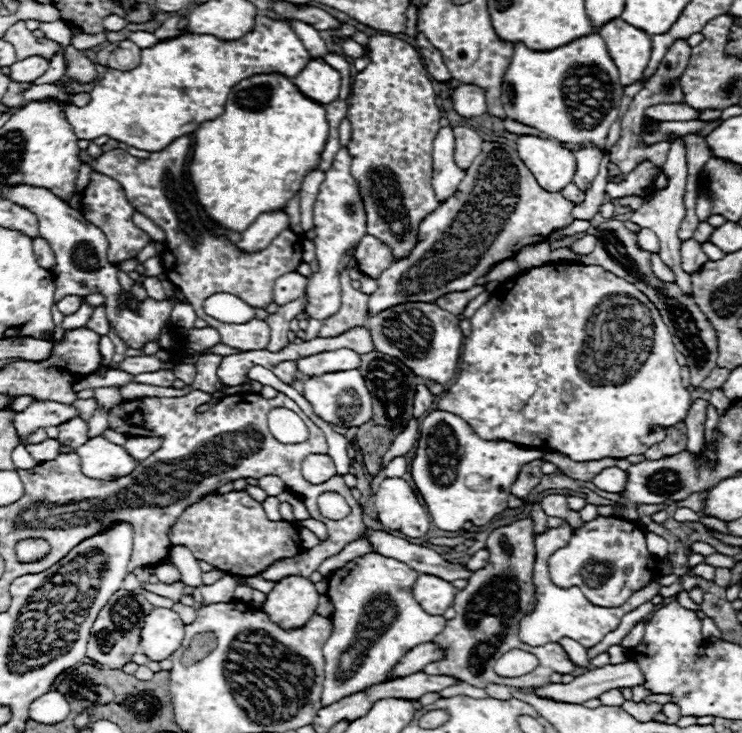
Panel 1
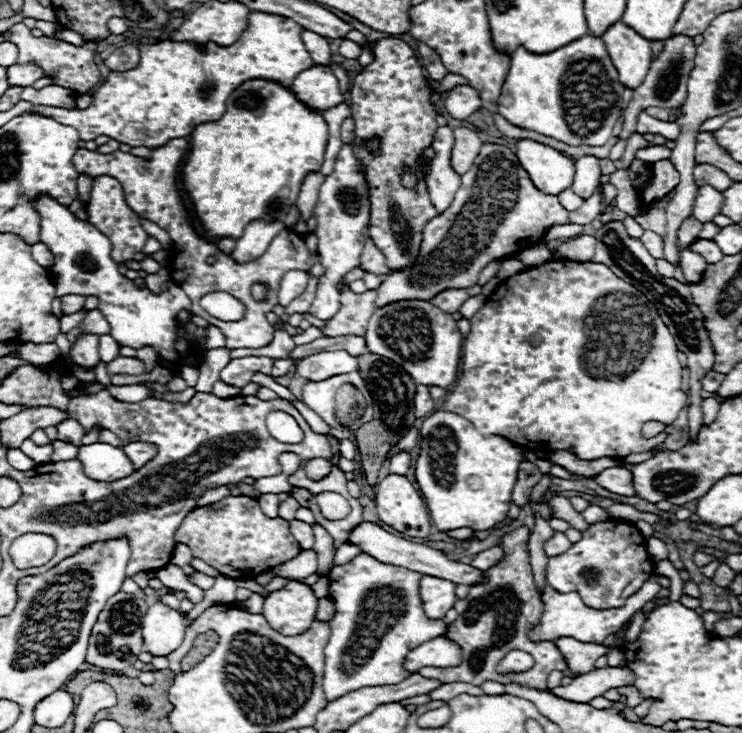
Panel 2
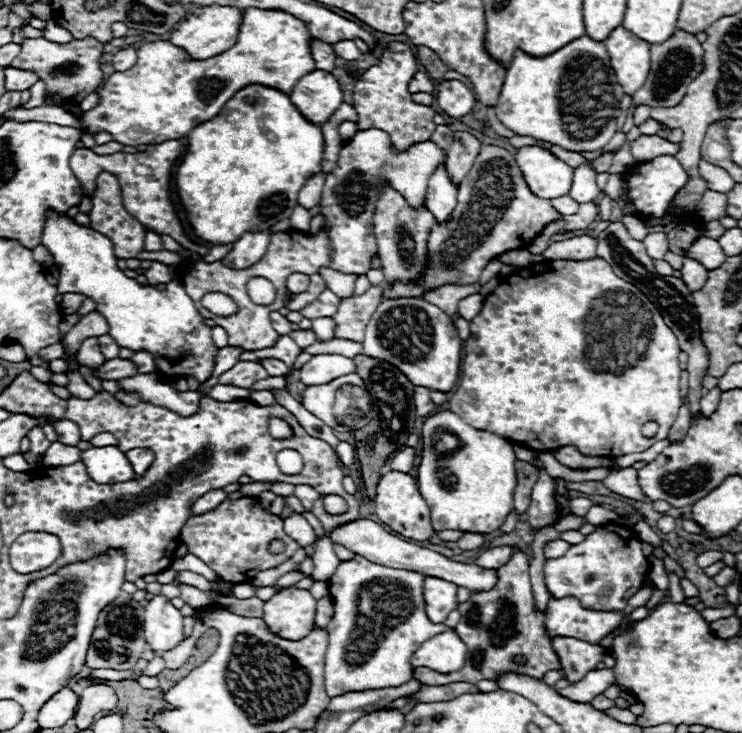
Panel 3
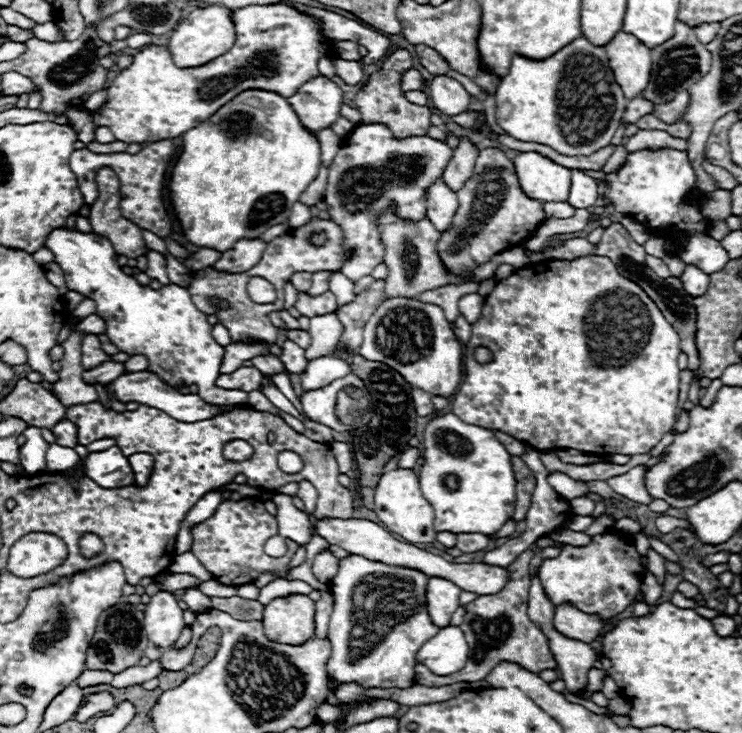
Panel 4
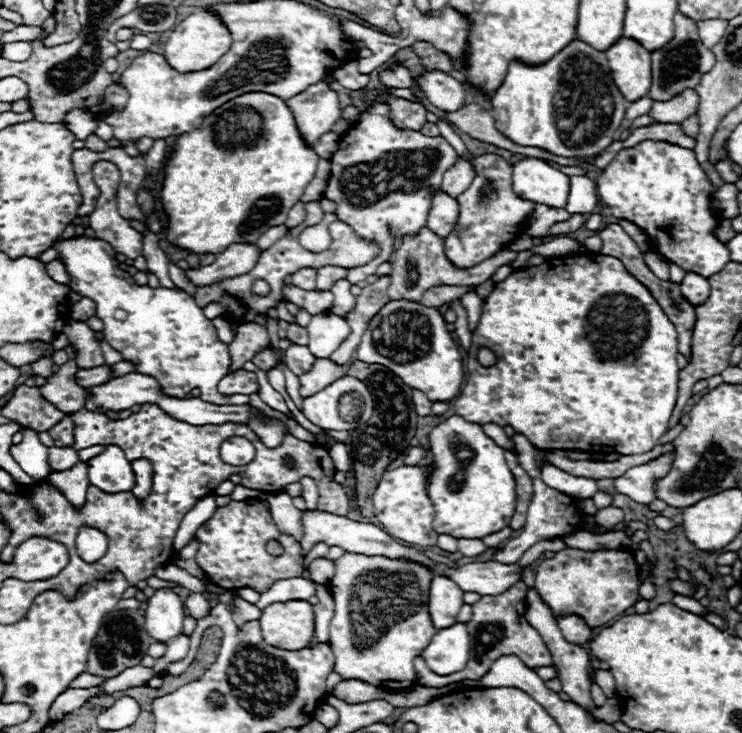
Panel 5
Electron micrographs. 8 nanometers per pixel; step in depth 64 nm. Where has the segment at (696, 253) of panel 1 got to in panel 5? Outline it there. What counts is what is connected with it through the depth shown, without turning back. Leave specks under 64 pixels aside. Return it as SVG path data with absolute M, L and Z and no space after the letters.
M686 272L686 276L684 276L684 280L682 280L680 286L682 286L684 298L688 298L692 304L704 302L706 296L710 294L708 278L702 278L702 276L696 274L696 272Z

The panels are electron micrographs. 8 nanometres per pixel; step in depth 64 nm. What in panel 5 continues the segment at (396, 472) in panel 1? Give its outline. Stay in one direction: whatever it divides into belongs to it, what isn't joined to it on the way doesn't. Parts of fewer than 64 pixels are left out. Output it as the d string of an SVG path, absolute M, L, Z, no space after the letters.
M416 446L416 448L408 450L408 454L404 456L404 464L406 464L406 466L408 466L408 464L410 464L410 466L416 466L424 456L426 456L426 450L424 450L422 446Z

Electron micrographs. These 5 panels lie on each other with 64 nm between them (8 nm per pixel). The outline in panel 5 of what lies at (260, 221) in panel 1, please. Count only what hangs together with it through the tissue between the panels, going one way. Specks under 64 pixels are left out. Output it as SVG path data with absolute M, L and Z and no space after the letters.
M234 244L226 248L222 254L218 254L210 266L188 270L186 274L196 286L206 286L222 278L246 274L258 262L258 256L260 248L256 244Z

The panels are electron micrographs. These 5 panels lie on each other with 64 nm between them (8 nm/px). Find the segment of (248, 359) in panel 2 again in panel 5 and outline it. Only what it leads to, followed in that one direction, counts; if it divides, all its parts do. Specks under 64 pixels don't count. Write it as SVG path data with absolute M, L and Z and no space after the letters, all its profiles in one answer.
M236 370L218 382L218 390L224 394L252 394L258 392L258 378L254 372Z

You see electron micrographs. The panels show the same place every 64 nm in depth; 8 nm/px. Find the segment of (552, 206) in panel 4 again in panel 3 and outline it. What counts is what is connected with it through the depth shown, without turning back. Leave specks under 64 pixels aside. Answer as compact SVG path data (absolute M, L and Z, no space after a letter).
M566 194L566 196L562 196L562 198L556 198L556 200L552 200L552 202L554 202L554 208L556 208L556 210L562 210L562 212L564 212L564 216L574 214L574 212L578 210L578 206L580 206L570 194Z

